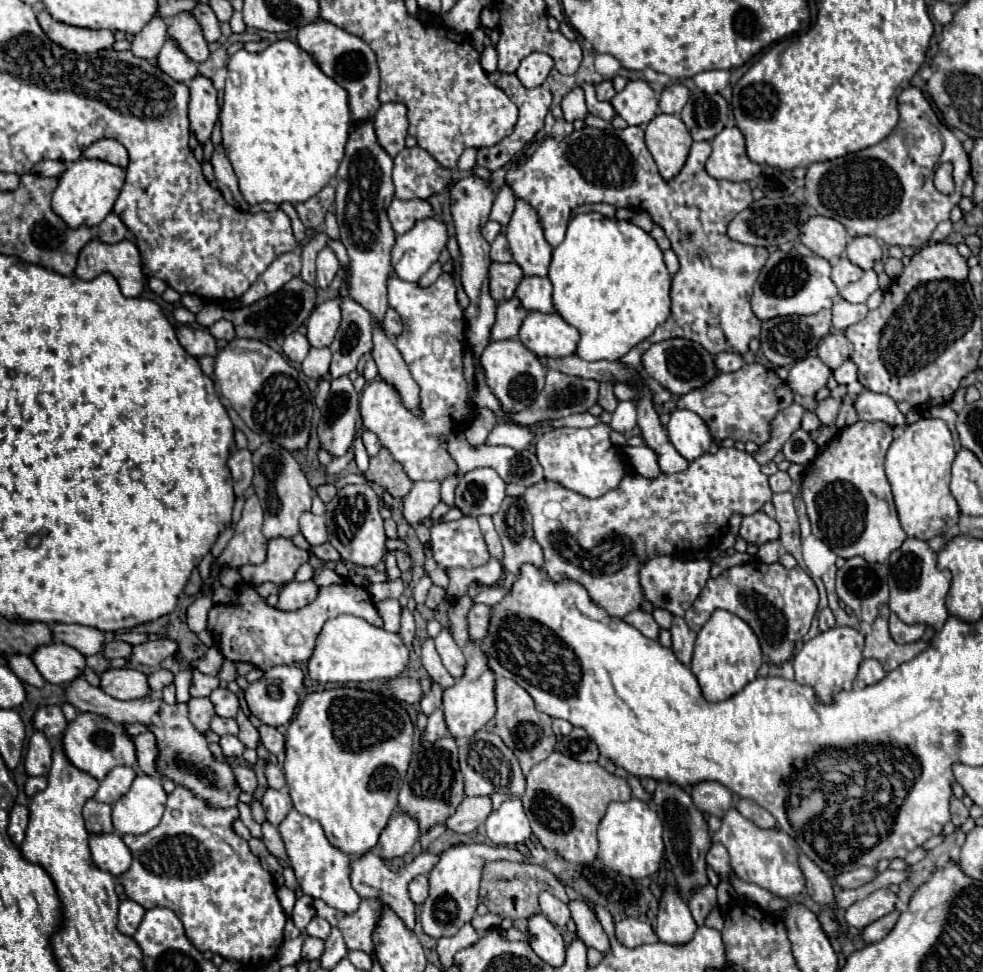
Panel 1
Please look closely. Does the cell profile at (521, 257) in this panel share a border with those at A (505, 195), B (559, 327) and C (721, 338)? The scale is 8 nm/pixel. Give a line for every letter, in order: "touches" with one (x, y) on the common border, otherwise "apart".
A: touches (512, 213)
B: apart
C: touches (539, 220)

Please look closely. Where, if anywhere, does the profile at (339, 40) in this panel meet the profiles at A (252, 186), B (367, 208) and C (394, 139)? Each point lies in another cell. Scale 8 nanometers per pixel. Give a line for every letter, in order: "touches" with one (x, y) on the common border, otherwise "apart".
A: touches (331, 78)
B: touches (360, 122)
C: touches (376, 112)

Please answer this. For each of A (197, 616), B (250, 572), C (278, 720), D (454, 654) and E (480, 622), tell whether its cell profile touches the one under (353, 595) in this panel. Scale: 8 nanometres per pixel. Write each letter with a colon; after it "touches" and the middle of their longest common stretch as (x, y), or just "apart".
A: touches (207, 616)
B: touches (251, 585)
C: touches (283, 664)
D: apart
E: apart

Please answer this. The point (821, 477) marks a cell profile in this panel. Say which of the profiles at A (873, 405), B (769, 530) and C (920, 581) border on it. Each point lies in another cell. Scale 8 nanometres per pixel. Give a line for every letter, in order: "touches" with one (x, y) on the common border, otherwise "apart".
A: touches (881, 422)
B: apart
C: touches (895, 550)

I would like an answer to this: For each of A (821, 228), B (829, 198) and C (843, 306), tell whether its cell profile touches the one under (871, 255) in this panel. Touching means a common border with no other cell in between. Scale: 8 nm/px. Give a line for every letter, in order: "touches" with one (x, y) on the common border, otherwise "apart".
A: touches (846, 245)
B: touches (871, 236)
C: apart

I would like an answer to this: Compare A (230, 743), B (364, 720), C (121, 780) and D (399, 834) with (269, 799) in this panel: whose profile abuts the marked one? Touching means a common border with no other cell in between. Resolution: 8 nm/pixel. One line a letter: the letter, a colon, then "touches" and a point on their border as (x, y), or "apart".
A: apart
B: touches (290, 798)
C: apart
D: apart

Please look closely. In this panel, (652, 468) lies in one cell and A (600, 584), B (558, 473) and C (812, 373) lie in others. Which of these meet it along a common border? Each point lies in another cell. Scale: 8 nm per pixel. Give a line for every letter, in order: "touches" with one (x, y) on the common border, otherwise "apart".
A: touches (645, 477)
B: touches (627, 461)
C: apart

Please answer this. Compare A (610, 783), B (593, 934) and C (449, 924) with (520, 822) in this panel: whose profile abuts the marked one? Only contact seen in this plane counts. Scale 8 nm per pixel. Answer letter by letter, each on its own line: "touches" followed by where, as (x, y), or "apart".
A: touches (526, 815)
B: apart
C: touches (499, 844)

